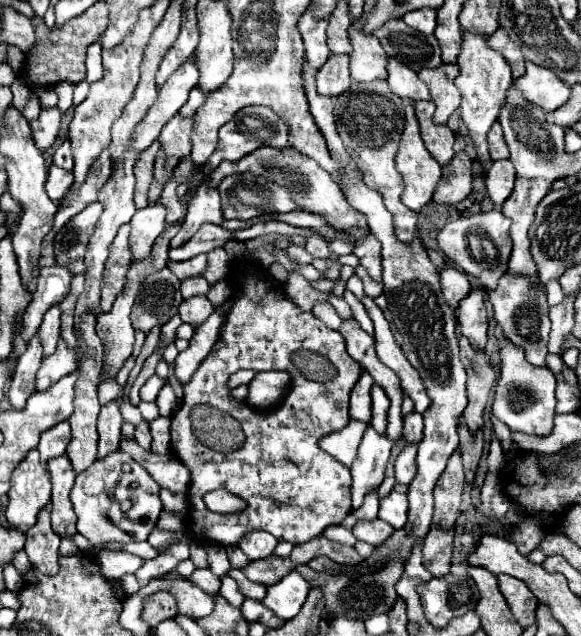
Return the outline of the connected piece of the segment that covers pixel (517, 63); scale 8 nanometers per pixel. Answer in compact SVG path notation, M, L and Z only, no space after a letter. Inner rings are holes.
M499 27L499 29L487 39L487 43L489 43L489 47L497 49L497 51L507 59L507 63L511 65L511 71L513 71L513 79L517 79L517 77L521 77L521 75L525 73L523 53L521 53L521 49L509 39L509 35L507 35L507 31L505 31L503 27Z

